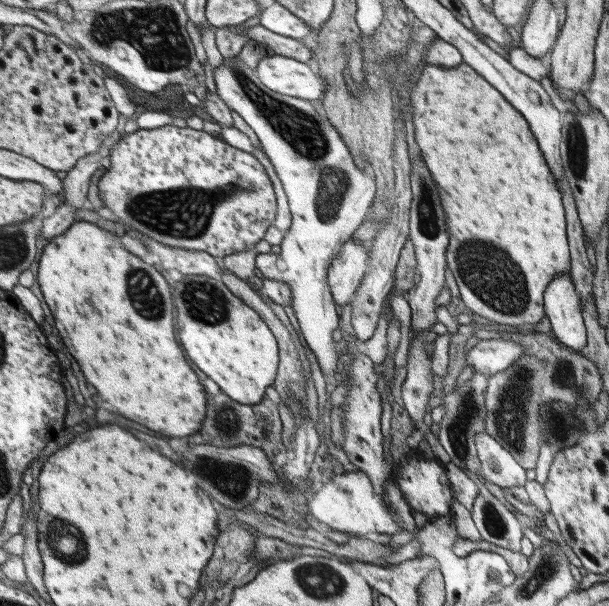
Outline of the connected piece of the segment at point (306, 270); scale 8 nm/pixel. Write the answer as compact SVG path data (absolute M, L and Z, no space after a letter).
M233 58L225 60L223 65L213 70L217 97L228 109L235 111L254 131L261 149L268 156L284 193L292 217L290 227L283 233L279 249L274 252L259 253L254 258L254 265L264 278L280 280L291 289L291 305L298 322L298 329L310 351L314 354L319 369L323 374L332 376L336 373L336 353L332 347L332 329L338 323L334 313L334 303L330 299L326 285L326 269L330 269L336 255L343 247L340 241L348 239L364 220L368 205L374 199L374 174L372 169L363 163L363 169L355 162L350 147L340 137L335 126L327 117L318 101L307 101L296 97L274 93L267 89L257 78L255 70L248 68L244 62Z

